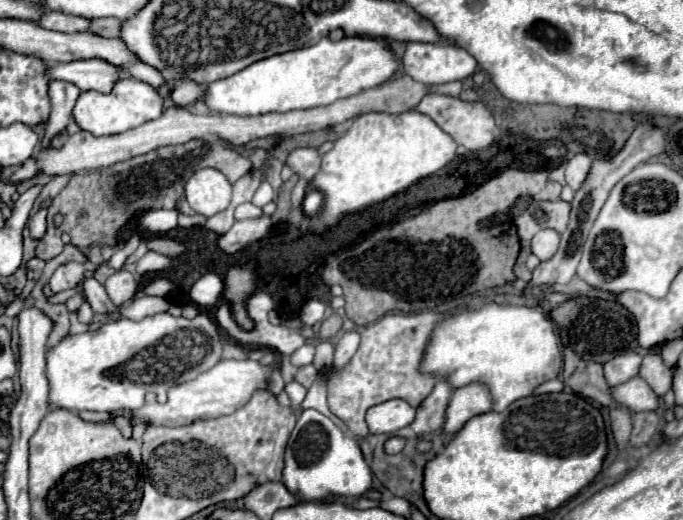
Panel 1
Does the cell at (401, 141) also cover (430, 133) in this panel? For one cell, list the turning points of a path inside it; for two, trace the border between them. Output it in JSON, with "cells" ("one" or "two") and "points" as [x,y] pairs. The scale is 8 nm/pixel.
{"cells":"one","points":[[416,141]]}

